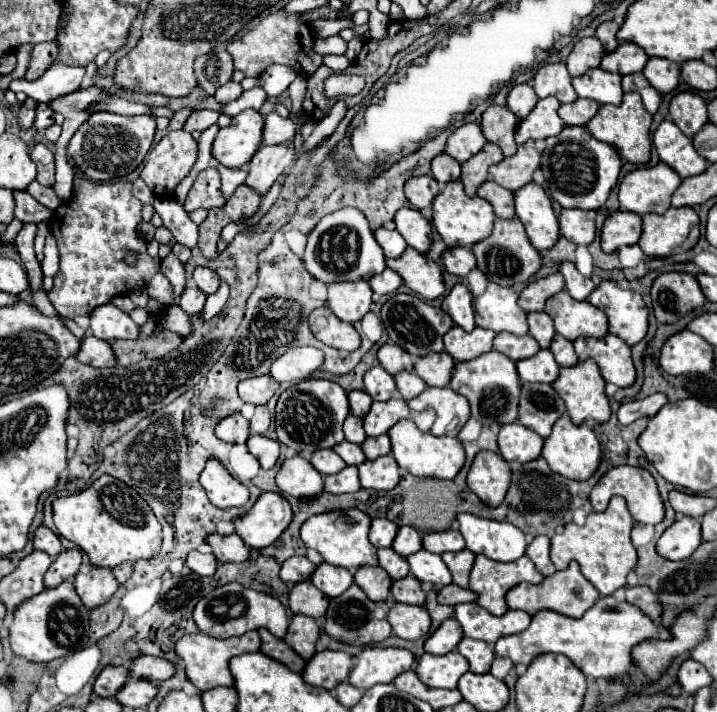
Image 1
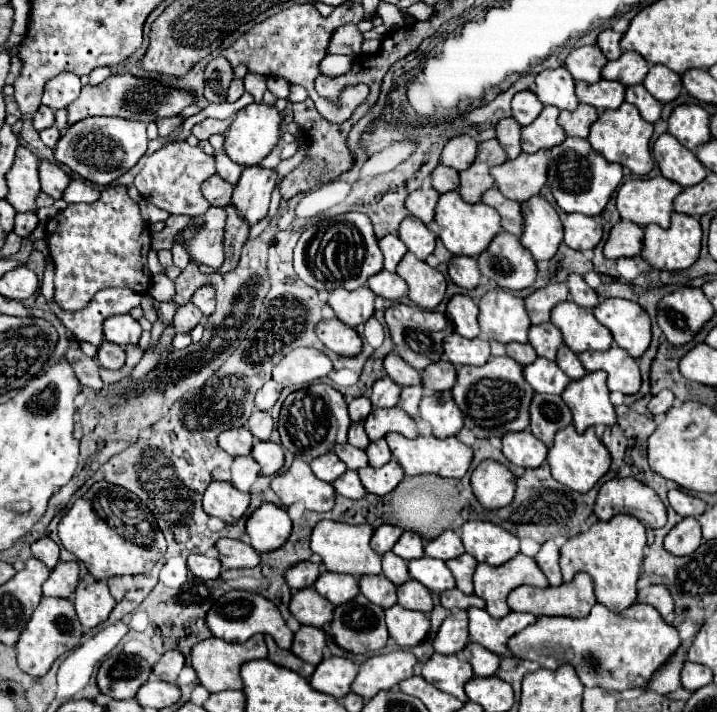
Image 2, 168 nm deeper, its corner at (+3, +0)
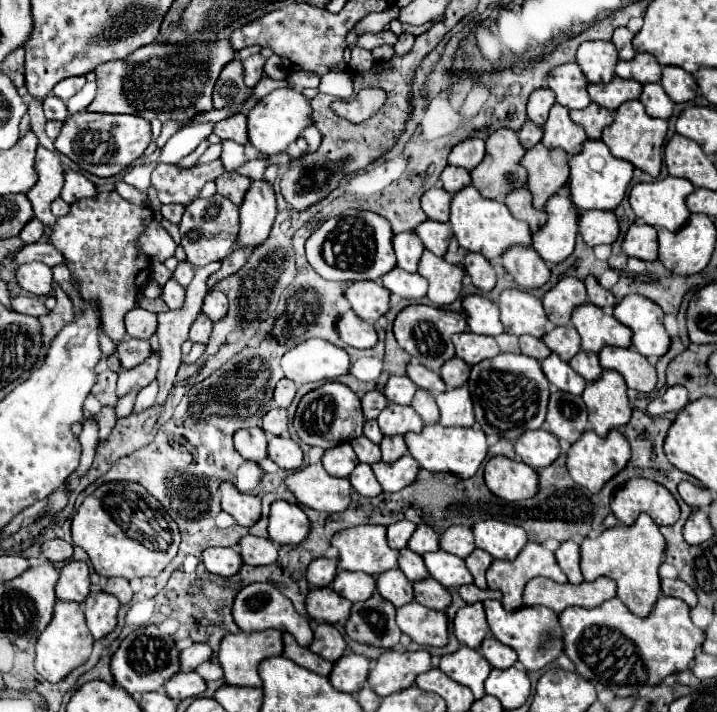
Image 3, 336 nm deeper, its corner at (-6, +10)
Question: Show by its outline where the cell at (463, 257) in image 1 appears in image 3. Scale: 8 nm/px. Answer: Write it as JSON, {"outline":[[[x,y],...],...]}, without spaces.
{"outline":[[[466,253],[464,269],[478,289],[490,291],[496,285],[496,271],[482,253]]]}

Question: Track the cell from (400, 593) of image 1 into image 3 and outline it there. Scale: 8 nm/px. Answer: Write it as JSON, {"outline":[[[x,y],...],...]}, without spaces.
{"outline":[[[432,577],[414,583],[414,599],[416,599],[418,603],[430,607],[430,609],[436,609],[436,611],[444,611],[444,609],[450,605],[450,601],[452,601],[448,589],[442,587],[442,585],[440,585],[436,579],[432,579]]]}

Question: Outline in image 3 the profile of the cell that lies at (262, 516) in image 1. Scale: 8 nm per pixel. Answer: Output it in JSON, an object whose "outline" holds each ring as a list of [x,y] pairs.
{"outline":[[[274,501],[268,515],[268,535],[278,545],[298,545],[310,531],[310,523],[300,505]]]}

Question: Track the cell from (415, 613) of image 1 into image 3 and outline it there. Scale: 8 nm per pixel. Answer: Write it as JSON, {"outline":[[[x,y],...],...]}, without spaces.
{"outline":[[[418,601],[396,611],[396,625],[418,645],[444,647],[448,641],[448,619],[442,611],[428,609]]]}

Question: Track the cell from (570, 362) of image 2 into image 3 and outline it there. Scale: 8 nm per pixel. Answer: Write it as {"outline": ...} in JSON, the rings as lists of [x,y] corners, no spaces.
{"outline":[[[578,351],[572,359],[570,359],[570,367],[580,373],[586,381],[596,381],[602,375],[602,367],[598,363],[598,355],[596,353],[586,353],[586,351]]]}

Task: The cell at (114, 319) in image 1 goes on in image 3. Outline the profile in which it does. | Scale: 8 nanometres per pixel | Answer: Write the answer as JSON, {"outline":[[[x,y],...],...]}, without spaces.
{"outline":[[[134,307],[124,317],[126,333],[136,339],[148,339],[156,331],[156,313],[150,313],[142,307]]]}

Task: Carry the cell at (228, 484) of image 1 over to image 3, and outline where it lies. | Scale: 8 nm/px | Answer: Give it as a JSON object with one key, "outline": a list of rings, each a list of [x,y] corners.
{"outline":[[[224,481],[220,485],[222,509],[230,513],[238,525],[254,525],[260,517],[260,497],[252,493],[242,493],[234,487],[234,483]]]}

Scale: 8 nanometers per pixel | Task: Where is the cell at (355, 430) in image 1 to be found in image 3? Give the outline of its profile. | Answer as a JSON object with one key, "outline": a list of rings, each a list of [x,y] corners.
{"outline":[[[370,419],[370,421],[366,421],[364,423],[364,435],[370,439],[370,441],[374,441],[374,443],[380,443],[382,441],[382,431],[378,429],[378,423],[376,423],[376,419]]]}

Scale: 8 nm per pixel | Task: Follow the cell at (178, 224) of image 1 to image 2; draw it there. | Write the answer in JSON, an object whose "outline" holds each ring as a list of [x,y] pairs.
{"outline":[[[177,235],[177,239],[175,239],[175,245],[173,245],[171,253],[173,253],[173,263],[175,263],[175,267],[179,267],[179,269],[183,271],[183,269],[187,267],[189,259],[187,259],[187,251],[183,251],[183,245],[179,243],[179,235]]]}

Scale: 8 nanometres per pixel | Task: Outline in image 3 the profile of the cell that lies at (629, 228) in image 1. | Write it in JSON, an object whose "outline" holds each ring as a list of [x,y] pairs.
{"outline":[[[640,221],[632,223],[628,233],[622,239],[622,249],[628,257],[638,257],[642,261],[654,261],[658,257],[656,229],[652,229],[652,225],[644,225]]]}

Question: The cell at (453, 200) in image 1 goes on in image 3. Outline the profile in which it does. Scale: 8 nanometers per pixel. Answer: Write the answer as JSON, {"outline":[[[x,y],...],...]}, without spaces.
{"outline":[[[472,185],[460,189],[460,193],[452,195],[450,203],[450,221],[454,237],[468,251],[478,251],[486,259],[500,257],[512,245],[530,245],[530,229],[524,221],[516,219],[502,201],[484,199]]]}

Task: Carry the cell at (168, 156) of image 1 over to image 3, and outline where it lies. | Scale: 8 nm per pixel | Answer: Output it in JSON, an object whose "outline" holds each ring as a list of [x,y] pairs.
{"outline":[[[214,159],[206,165],[192,165],[188,169],[158,163],[152,171],[152,187],[158,191],[160,203],[190,205],[192,199],[198,199],[202,187],[222,173],[224,165],[220,159]]]}

